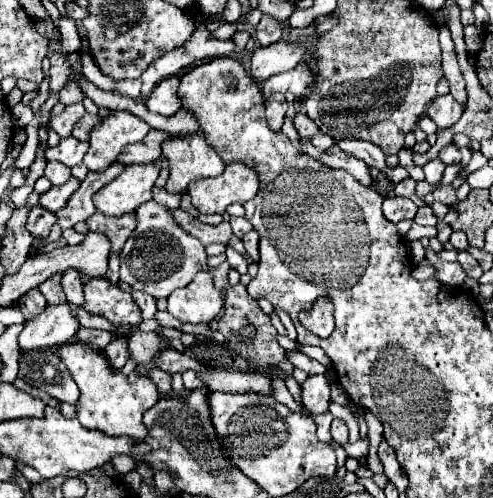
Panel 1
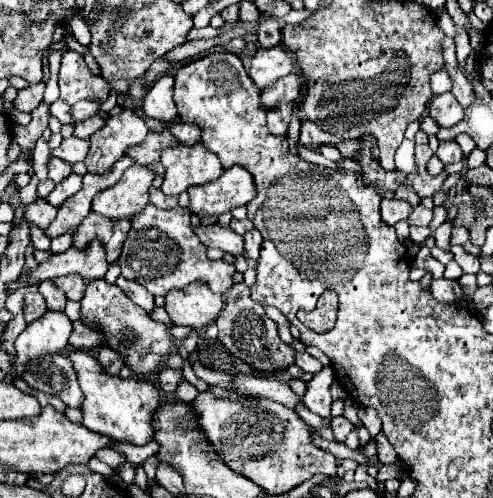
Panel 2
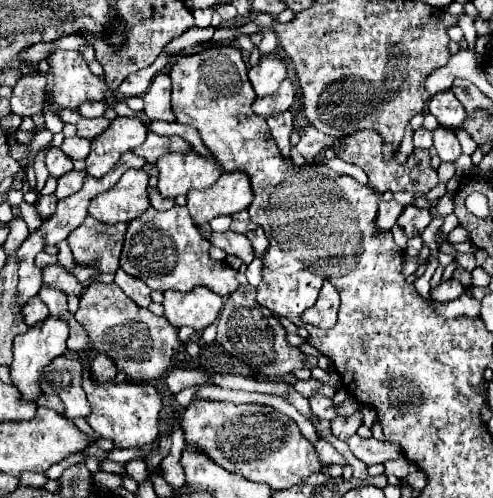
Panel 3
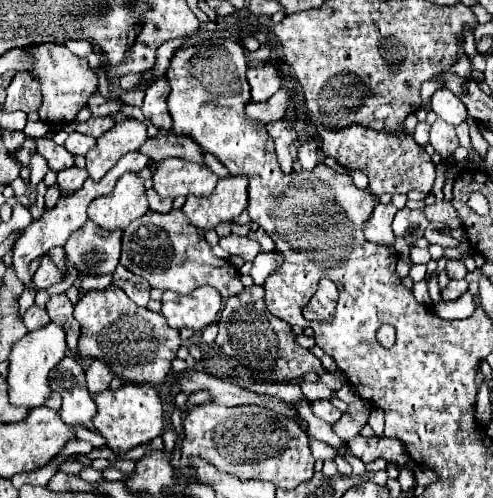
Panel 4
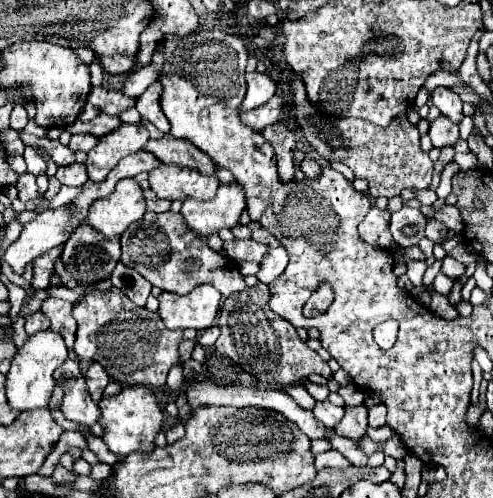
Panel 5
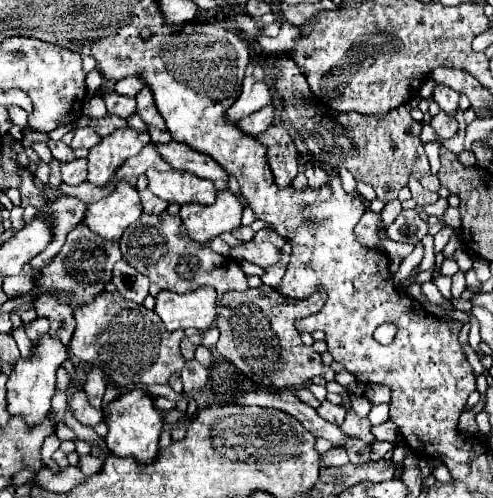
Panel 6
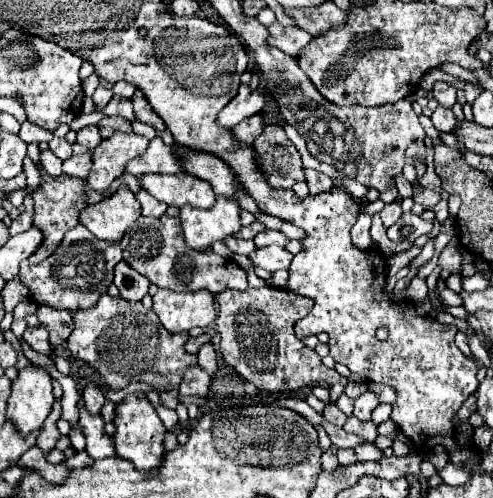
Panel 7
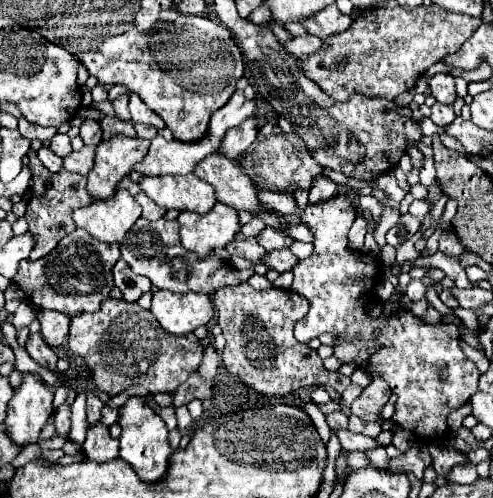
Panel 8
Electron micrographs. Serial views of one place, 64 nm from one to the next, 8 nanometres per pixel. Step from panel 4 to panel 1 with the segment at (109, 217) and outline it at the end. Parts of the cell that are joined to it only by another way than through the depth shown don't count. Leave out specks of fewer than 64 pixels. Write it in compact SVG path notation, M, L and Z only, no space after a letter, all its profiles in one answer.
M132 164L124 172L98 190L94 204L106 216L122 216L134 212L140 204L152 200L152 188L158 178L160 164Z

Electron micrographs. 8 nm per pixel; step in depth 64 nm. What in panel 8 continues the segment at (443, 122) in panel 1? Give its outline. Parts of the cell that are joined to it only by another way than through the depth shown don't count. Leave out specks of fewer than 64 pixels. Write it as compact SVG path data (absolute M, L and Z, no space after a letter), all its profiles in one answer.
M436 74L436 76L432 76L430 90L432 90L432 96L438 102L442 102L442 104L452 104L456 100L454 78L450 74Z

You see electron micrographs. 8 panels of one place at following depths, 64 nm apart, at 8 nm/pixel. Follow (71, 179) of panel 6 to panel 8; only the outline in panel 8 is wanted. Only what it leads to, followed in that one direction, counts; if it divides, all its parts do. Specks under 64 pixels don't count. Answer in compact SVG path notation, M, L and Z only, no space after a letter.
M84 146L80 152L72 152L64 158L64 168L68 172L78 172L78 174L88 174L94 164L94 146Z

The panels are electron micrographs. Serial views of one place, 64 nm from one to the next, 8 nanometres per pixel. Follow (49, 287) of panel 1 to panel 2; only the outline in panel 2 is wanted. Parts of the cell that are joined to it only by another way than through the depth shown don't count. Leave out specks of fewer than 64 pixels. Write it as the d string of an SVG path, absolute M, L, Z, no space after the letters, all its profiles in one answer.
M46 280L44 284L38 286L38 292L46 298L46 304L48 304L48 310L64 310L66 306L66 296L64 292L60 292L60 288L56 288L56 284L52 284L52 280Z

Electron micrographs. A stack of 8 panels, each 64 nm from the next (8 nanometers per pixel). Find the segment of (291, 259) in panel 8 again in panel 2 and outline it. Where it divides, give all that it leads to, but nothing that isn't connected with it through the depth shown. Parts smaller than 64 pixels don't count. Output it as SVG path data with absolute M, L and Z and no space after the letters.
M192 226L192 230L196 232L196 236L200 238L202 244L210 246L210 248L220 248L228 254L234 254L234 256L244 257L250 268L256 268L257 263L251 261L246 257L244 250L244 238L238 236L236 232L232 232L228 226Z

